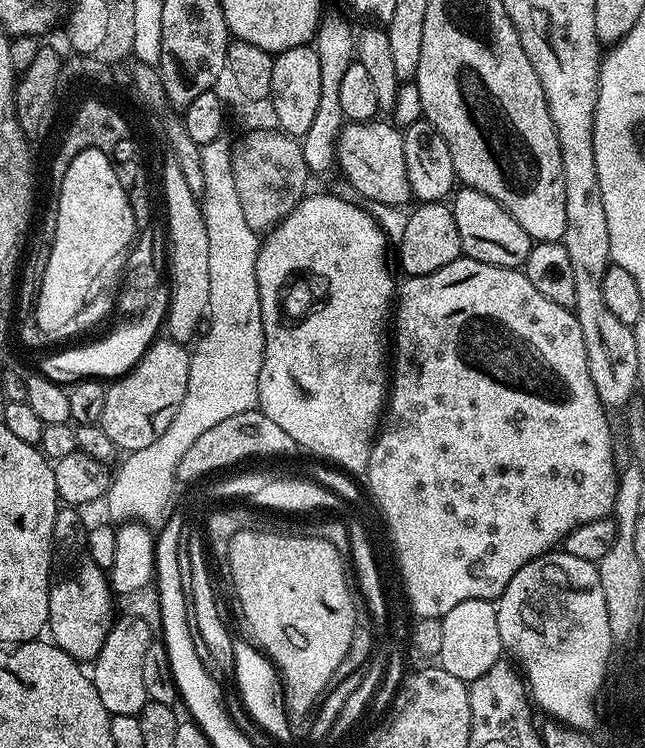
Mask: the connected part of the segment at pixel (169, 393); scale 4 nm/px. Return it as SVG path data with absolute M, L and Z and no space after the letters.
M156 338L127 373L107 385L106 406L99 425L116 450L124 448L125 453L142 450L142 446L150 446L150 442L158 442L158 438L162 438L166 426L170 426L174 414L178 414L182 398L186 398L191 361L185 345L167 338Z

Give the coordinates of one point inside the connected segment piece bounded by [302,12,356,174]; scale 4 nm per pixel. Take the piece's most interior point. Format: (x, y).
(335, 43)

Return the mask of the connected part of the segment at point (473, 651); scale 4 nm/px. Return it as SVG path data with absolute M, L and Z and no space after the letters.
M493 601L461 602L450 610L450 614L442 617L442 650L438 664L446 670L446 674L454 674L454 678L465 682L482 678L490 666L501 660L503 652L504 643L498 634L498 614Z

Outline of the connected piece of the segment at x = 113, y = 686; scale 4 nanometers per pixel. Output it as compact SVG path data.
M124 616L113 619L112 627L106 634L102 648L90 664L90 675L94 690L98 690L98 698L102 698L102 706L106 706L108 715L118 714L139 716L150 703L146 694L146 678L142 669L146 667L146 654L154 643L152 628L140 616Z

